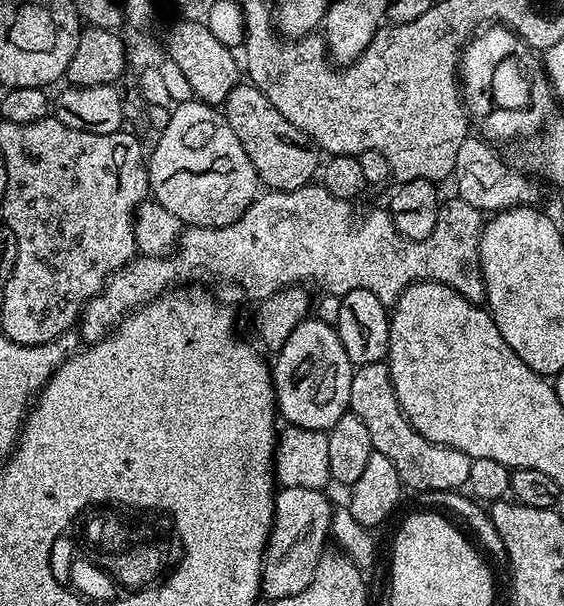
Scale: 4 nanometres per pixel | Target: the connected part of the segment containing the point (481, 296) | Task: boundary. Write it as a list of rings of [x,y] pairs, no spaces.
[[[310,183],[304,185],[302,189],[287,191],[286,193],[280,191],[262,192],[257,200],[250,203],[247,207],[247,211],[235,223],[224,225],[223,227],[215,227],[214,225],[191,225],[182,228],[179,248],[176,250],[175,255],[166,255],[163,257],[138,255],[125,264],[123,268],[113,272],[113,274],[109,276],[108,281],[105,282],[105,286],[102,287],[87,304],[85,304],[85,309],[82,311],[79,318],[81,340],[86,346],[90,346],[95,342],[103,340],[105,337],[109,336],[109,334],[118,327],[120,322],[124,320],[125,317],[128,317],[134,309],[140,309],[142,305],[146,305],[149,301],[154,301],[155,298],[161,296],[161,294],[168,293],[170,289],[178,284],[177,279],[179,277],[187,276],[188,273],[206,273],[207,276],[214,277],[214,279],[221,285],[230,285],[233,289],[242,289],[242,291],[253,300],[253,303],[264,301],[265,298],[275,295],[275,291],[279,291],[280,289],[297,287],[302,283],[309,283],[305,281],[314,281],[323,292],[334,293],[334,298],[337,299],[341,298],[347,291],[359,291],[360,289],[363,291],[371,291],[375,295],[375,299],[379,299],[379,303],[383,303],[386,307],[392,307],[399,299],[399,295],[403,295],[405,288],[408,287],[408,285],[415,284],[417,281],[438,281],[447,287],[451,287],[455,292],[459,295],[463,295],[471,302],[481,303],[485,301],[485,280],[481,274],[481,260],[479,259],[479,243],[481,242],[481,226],[483,224],[483,213],[480,210],[473,207],[470,202],[465,202],[460,199],[449,201],[446,205],[444,202],[444,204],[438,208],[437,222],[431,231],[431,235],[427,235],[427,239],[412,241],[411,239],[404,237],[404,235],[393,226],[392,216],[390,216],[384,208],[381,209],[364,209],[364,207],[361,206],[361,203],[339,199],[335,195],[331,195],[331,191],[327,191],[325,186],[320,183]]]

